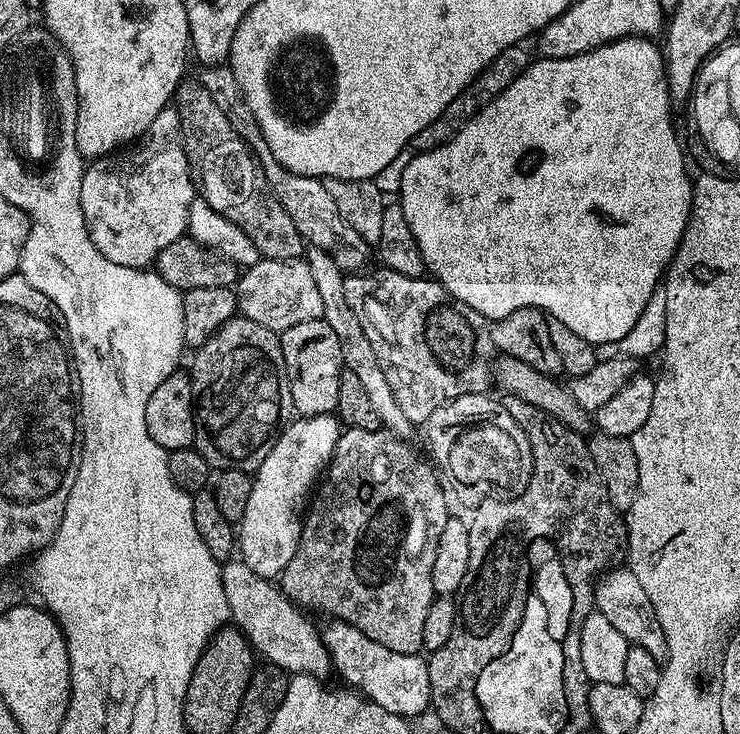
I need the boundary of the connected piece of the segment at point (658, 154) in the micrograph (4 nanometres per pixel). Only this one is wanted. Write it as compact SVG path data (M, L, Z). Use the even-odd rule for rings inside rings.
M627 36L570 58L536 58L533 61L521 76L514 77L485 108L478 109L473 116L471 113L449 140L437 143L437 148L421 156L413 155L412 161L402 171L398 203L402 214L406 214L406 226L410 226L414 242L418 242L425 269L455 300L461 300L466 306L478 310L489 321L501 320L519 308L539 308L551 319L570 326L570 330L574 330L578 338L586 338L586 342L597 346L617 344L626 338L626 334L630 334L634 322L642 318L646 302L657 295L692 216L694 180L691 175L688 177L688 168L684 165L684 148L672 125L674 101L668 92L664 53L655 39Z

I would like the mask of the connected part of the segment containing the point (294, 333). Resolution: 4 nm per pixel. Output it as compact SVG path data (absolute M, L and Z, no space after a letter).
M322 318L319 320L307 320L298 322L298 326L290 326L278 336L278 356L288 367L288 384L286 380L286 392L290 397L290 404L296 407L295 415L302 416L326 416L337 411L339 382L342 375L342 365L339 356L338 336L334 334L330 326Z

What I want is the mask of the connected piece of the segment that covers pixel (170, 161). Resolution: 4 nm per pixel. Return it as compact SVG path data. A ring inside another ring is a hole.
M169 106L131 146L93 159L85 167L80 205L100 253L118 266L147 269L170 242L187 233L190 206L197 196L180 139L180 119L175 107Z

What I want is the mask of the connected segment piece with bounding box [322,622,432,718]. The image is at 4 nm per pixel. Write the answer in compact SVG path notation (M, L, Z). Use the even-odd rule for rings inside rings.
M332 622L329 625L328 629L323 629L322 639L328 647L328 657L332 660L335 675L344 676L349 689L377 704L381 712L413 718L429 711L432 703L430 674L427 659L423 655L411 656L386 650L386 646L374 642L374 638L366 638L362 630L349 624Z

